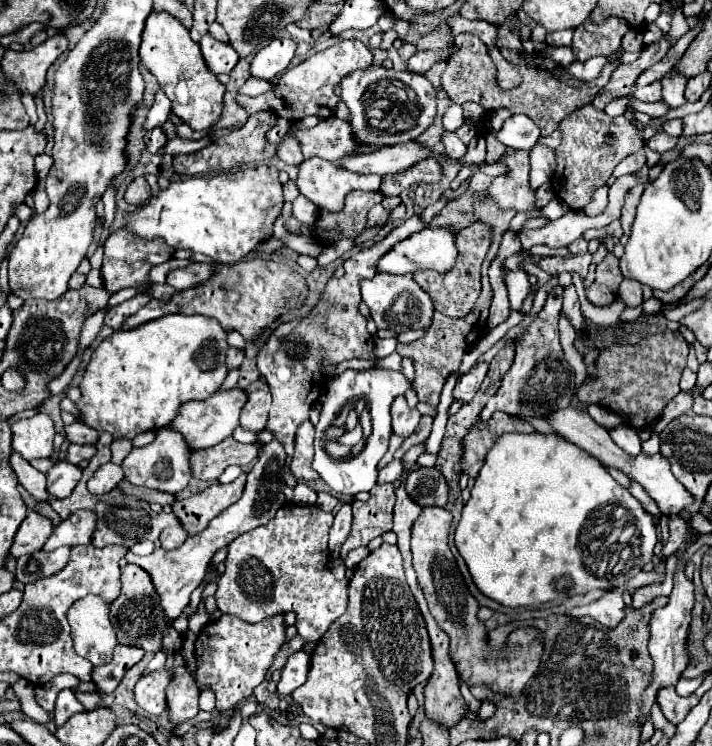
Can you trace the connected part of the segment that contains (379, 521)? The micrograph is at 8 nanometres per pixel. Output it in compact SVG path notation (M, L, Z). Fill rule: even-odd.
M375 485L369 501L353 501L353 529L347 541L341 547L341 561L345 561L347 553L355 547L367 545L373 537L391 531L393 523L393 505L395 505L395 485Z

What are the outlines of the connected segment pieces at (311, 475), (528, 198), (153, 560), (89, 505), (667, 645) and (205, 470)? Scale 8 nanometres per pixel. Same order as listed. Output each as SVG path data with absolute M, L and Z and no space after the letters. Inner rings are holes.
M309 419L303 421L297 429L291 471L297 479L303 479L303 481L321 479L321 475L317 475L317 471L313 471L313 423Z
M507 147L497 163L505 163L509 171L493 179L487 189L487 197L501 209L513 209L517 213L537 211L537 191L529 183L529 153L523 149Z
M271 441L271 443L263 445L261 451L259 451L259 461L253 465L253 469L247 475L247 485L245 485L243 497L237 503L233 503L231 507L227 507L221 515L217 515L207 525L207 529L203 529L201 533L189 537L183 547L173 549L173 551L165 551L165 549L159 547L157 551L153 551L147 557L139 557L139 555L127 551L125 559L129 563L137 563L145 571L149 571L149 575L153 579L153 585L157 587L157 593L161 595L161 607L165 609L165 615L167 615L169 621L175 621L181 615L181 611L185 609L185 605L189 603L189 595L201 583L201 579L205 577L205 569L207 569L211 557L221 547L227 547L241 533L265 525L277 513L277 509L287 503L285 493L283 493L283 487L285 487L285 481L283 481L285 459L287 459L287 455L285 455L285 451L281 449L279 443Z
M108 432L100 434L99 441L96 443L97 452L90 459L89 465L83 471L83 477L77 483L77 487L73 489L73 493L65 499L51 501L51 507L59 513L61 519L67 519L77 509L95 509L95 513L97 513L97 529L95 529L95 541L93 541L95 547L105 547L105 545L131 547L131 545L141 543L141 541L157 541L157 537L161 535L161 531L165 527L173 527L173 525L181 527L181 521L175 517L175 513L155 513L155 511L151 511L147 501L141 501L141 505L139 505L137 497L129 497L129 495L123 495L119 491L105 493L105 495L93 495L87 491L85 483L101 465L111 461L110 445L113 439L113 436Z
M679 561L679 569L675 573L675 585L673 585L673 591L669 595L669 603L661 609L655 609L653 611L653 617L649 621L649 627L651 627L651 639L649 639L649 653L651 653L651 659L655 663L655 669L653 669L653 683L647 687L645 695L643 695L643 715L641 715L641 723L647 719L649 711L651 711L651 705L655 701L655 695L661 687L667 687L667 685L675 685L681 677L681 671L687 667L687 651L685 651L685 643L687 643L687 627L689 627L689 621L691 621L691 609L693 609L693 583L685 577L683 573L683 567L685 563Z
M233 437L217 443L209 449L201 449L191 455L193 475L199 479L215 479L223 473L227 465L247 465L257 457L255 445L237 443Z

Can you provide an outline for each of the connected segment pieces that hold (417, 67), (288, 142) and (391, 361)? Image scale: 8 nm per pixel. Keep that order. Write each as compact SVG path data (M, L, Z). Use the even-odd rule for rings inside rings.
M453 45L446 48L427 50L427 51L417 51L411 59L409 59L409 65L407 65L407 71L411 73L419 73L419 75L425 75L431 65L439 60L447 60L447 57L451 56L453 53Z
M289 133L283 137L283 141L279 143L279 151L277 151L277 157L287 163L287 165L293 165L293 167L299 167L303 163L303 153L299 149L299 143L295 139L289 139Z
M394 351L383 359L378 359L374 368L390 368L401 371L402 357Z

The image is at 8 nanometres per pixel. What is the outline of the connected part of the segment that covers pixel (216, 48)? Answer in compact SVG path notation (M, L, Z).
M209 33L201 37L199 41L201 45L201 51L203 51L203 57L207 61L207 67L219 75L219 73L231 73L231 69L237 65L239 61L239 55L237 51L231 47L231 43L223 43L223 41L217 41L215 37L211 37Z

